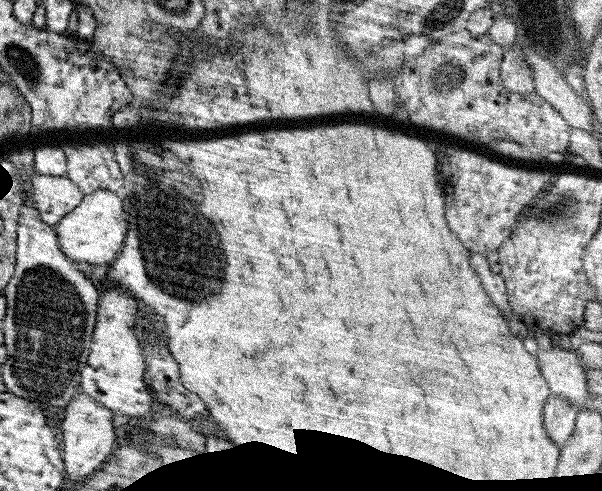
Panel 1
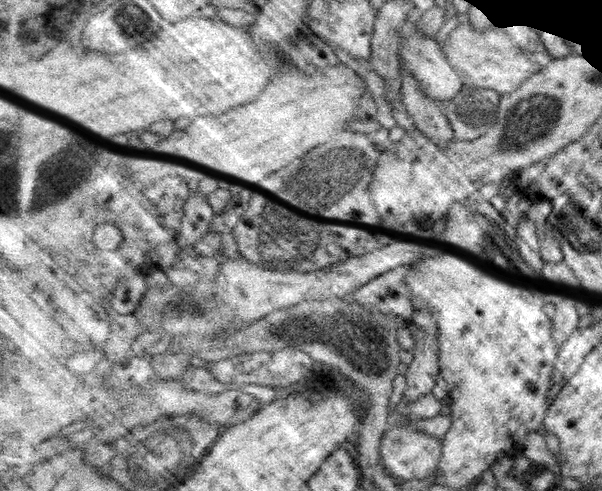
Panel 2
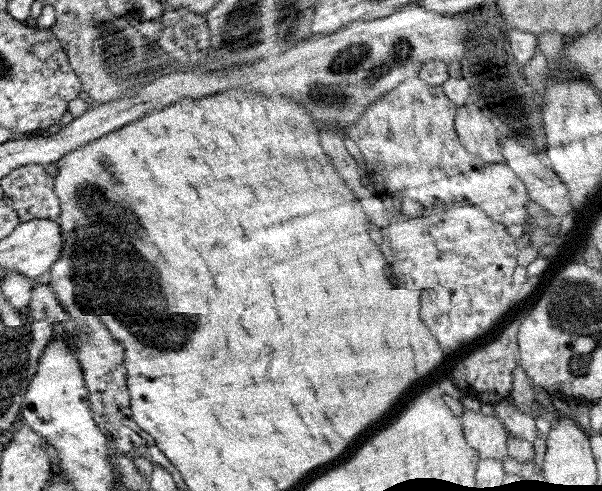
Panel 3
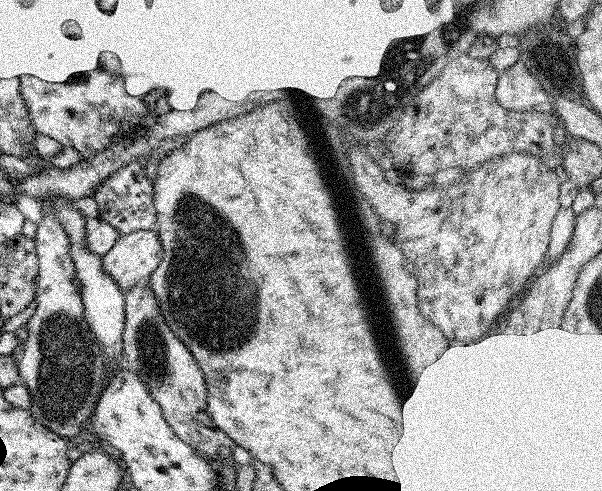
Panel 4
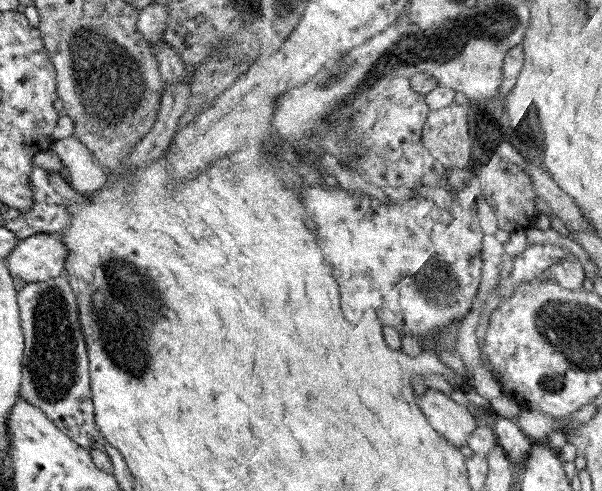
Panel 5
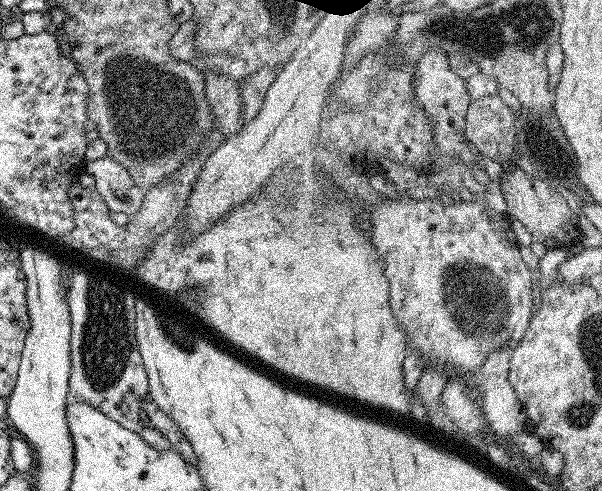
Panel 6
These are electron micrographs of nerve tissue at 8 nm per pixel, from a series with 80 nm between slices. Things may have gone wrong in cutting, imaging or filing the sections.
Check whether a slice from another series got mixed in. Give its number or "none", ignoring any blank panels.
2

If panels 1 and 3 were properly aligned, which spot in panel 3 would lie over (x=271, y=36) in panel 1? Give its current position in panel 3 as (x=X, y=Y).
(x=218, y=46)

